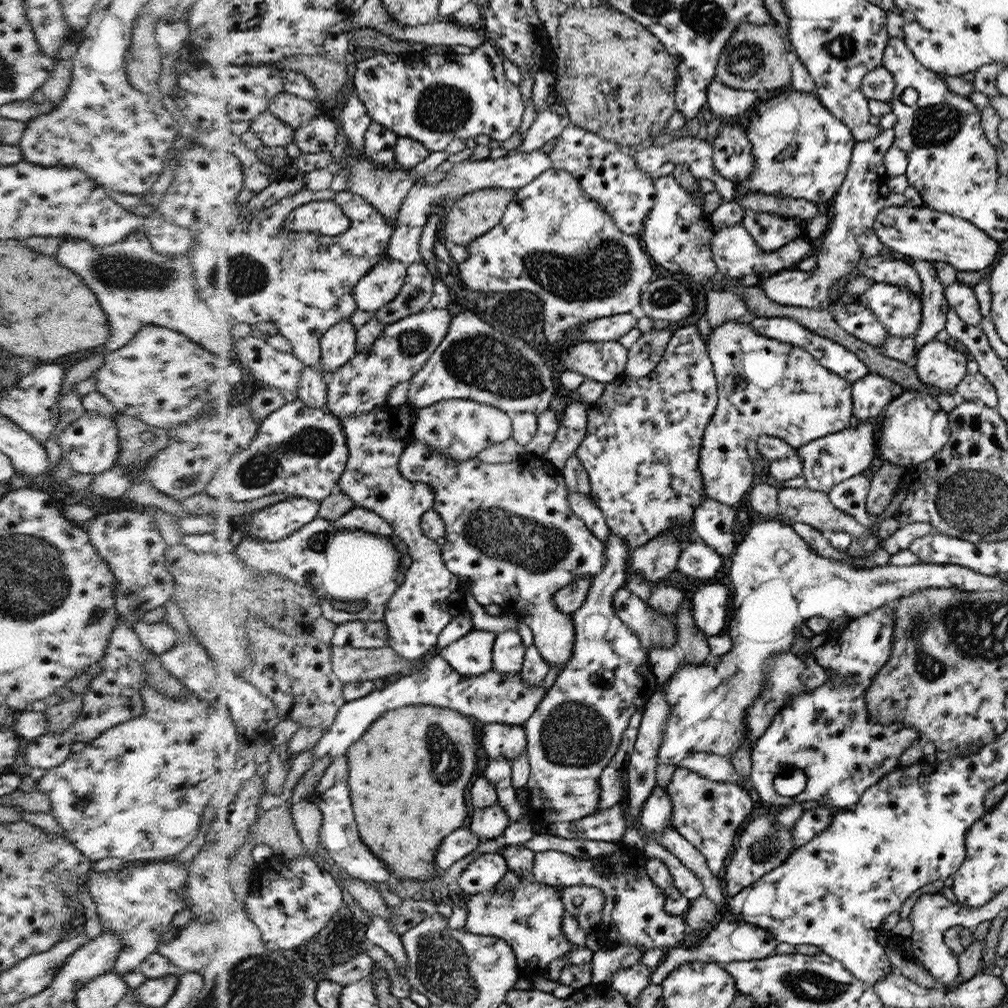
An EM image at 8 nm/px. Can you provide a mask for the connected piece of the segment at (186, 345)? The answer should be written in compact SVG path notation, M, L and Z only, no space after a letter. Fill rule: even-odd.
M144 325L124 347L107 352L102 364L103 366L95 372L95 376L92 376L97 380L95 390L113 402L117 414L129 414L150 426L157 426L167 431L192 420L202 408L206 409L213 399L208 387L214 383L232 383L238 377L239 366L236 358L214 356L203 346L192 342L186 335L156 325Z

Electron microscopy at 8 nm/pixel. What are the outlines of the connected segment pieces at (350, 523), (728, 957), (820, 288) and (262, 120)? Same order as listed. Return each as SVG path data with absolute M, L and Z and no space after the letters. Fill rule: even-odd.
M354 507L340 520L334 521L337 529L365 530L372 534L389 537L395 533L395 526L390 524L383 516L364 507Z
M723 918L719 923L716 923L712 930L705 932L702 937L702 943L698 947L689 949L682 946L667 950L663 961L652 970L650 983L661 985L674 969L681 964L685 964L685 962L697 960L698 962L715 962L725 966L731 962L738 962L738 960L760 960L774 955L775 948L778 945L777 938L770 934L768 929L752 925L750 922L728 921L728 919Z
M892 129L880 130L880 135L876 139L856 142L845 180L833 197L832 220L820 249L816 252L815 270L806 272L793 267L786 271L775 272L762 284L765 295L770 300L784 305L826 310L839 296L838 287L854 274L857 262L861 258L870 258L885 250L874 233L874 222L876 215L887 206L887 196L890 193L887 180L890 177L886 174L883 158L888 148L893 146L893 142Z
M271 111L262 114L256 121L251 123L266 147L288 148L288 146L295 143L294 137L296 137L297 130L286 125Z

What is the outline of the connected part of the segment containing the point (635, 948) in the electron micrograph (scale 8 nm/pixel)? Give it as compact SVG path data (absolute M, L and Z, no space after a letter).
M622 943L614 949L598 950L593 953L592 983L606 983L611 974L621 968L628 968L641 959L645 948L637 944Z

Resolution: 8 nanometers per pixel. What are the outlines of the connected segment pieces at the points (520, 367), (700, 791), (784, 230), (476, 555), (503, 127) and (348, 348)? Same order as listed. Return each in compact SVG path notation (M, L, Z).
M472 312L455 314L449 336L413 378L409 403L420 409L444 400L467 398L498 407L510 415L531 412L540 416L554 398L550 368L529 343L488 326L485 319L480 318Z
M684 768L677 772L665 789L672 803L672 827L704 855L708 868L714 874L720 872L734 848L734 832L738 832L752 810L752 798L744 788L740 788L738 778L732 782L720 782Z
M744 209L741 226L763 249L775 251L797 240L806 233L804 220L780 213L768 211L750 211Z
M416 441L411 443L406 452L403 454L401 471L406 478L412 482L426 482L436 489L437 501L435 509L442 515L442 518L447 524L446 543L443 545L444 558L450 571L453 571L461 578L470 581L470 594L481 605L488 606L488 604L496 604L502 608L504 614L517 616L524 622L533 633L534 644L538 649L539 655L551 666L559 666L560 670L564 669L567 662L573 656L573 649L576 647L577 628L574 627L574 620L572 620L572 613L566 614L557 609L557 604L554 604L554 597L566 586L572 585L575 581L580 581L582 578L592 580L596 575L602 573L602 569L606 564L605 557L605 543L599 539L592 530L587 526L586 522L575 514L573 507L570 506L570 498L568 487L565 485L565 478L563 472L554 464L550 464L548 460L542 460L542 457L536 456L531 452L524 452L519 455L516 461L504 464L486 464L478 457L470 460L459 461L458 459L445 455L441 450L435 449L430 443L426 441Z
M490 40L472 49L470 54L459 54L455 48L447 54L435 58L434 68L422 58L419 51L409 54L380 53L361 59L354 75L355 92L369 108L369 114L375 122L396 131L400 137L409 137L422 142L433 153L448 151L448 147L459 139L475 138L484 134L490 141L504 143L520 129L524 118L524 102L521 88L504 76L502 58Z
M350 319L333 326L322 339L322 366L324 374L332 374L340 370L345 364L359 353L358 329Z

